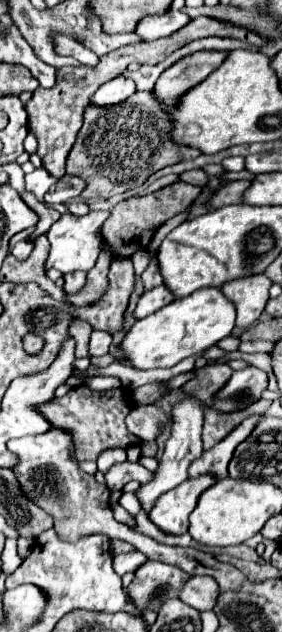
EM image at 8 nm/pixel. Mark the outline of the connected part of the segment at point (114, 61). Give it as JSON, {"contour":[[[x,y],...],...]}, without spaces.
{"contour":[[[199,17],[189,21],[183,29],[179,29],[177,33],[163,37],[163,39],[155,39],[155,41],[141,41],[141,43],[133,43],[133,45],[125,45],[119,47],[107,55],[101,57],[99,65],[95,69],[87,69],[87,67],[61,67],[57,69],[57,81],[51,89],[37,89],[33,93],[33,97],[27,101],[25,109],[29,113],[29,131],[37,137],[39,149],[37,155],[43,159],[43,167],[53,175],[53,177],[63,177],[65,175],[65,161],[67,155],[75,143],[75,137],[81,129],[83,123],[83,111],[85,107],[91,103],[93,93],[107,81],[119,77],[131,63],[147,63],[147,65],[157,65],[159,61],[163,61],[167,55],[171,55],[173,51],[177,51],[179,47],[195,41],[195,39],[203,39],[203,37],[233,37],[233,39],[241,39],[251,43],[253,47],[261,47],[265,41],[255,35],[249,33],[241,27],[235,27],[231,23],[221,23],[209,17]]]}

